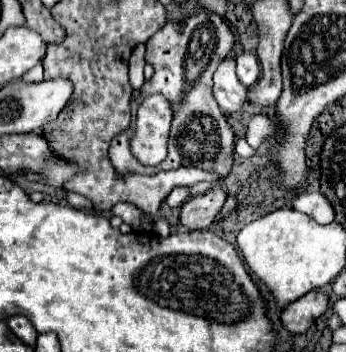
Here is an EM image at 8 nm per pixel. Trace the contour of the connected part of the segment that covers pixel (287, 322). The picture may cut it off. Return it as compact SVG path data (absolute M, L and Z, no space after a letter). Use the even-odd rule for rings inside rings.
M312 290L300 300L294 300L282 312L284 328L294 334L306 332L316 322L316 318L320 318L328 310L328 302L330 302L328 294L318 290Z

